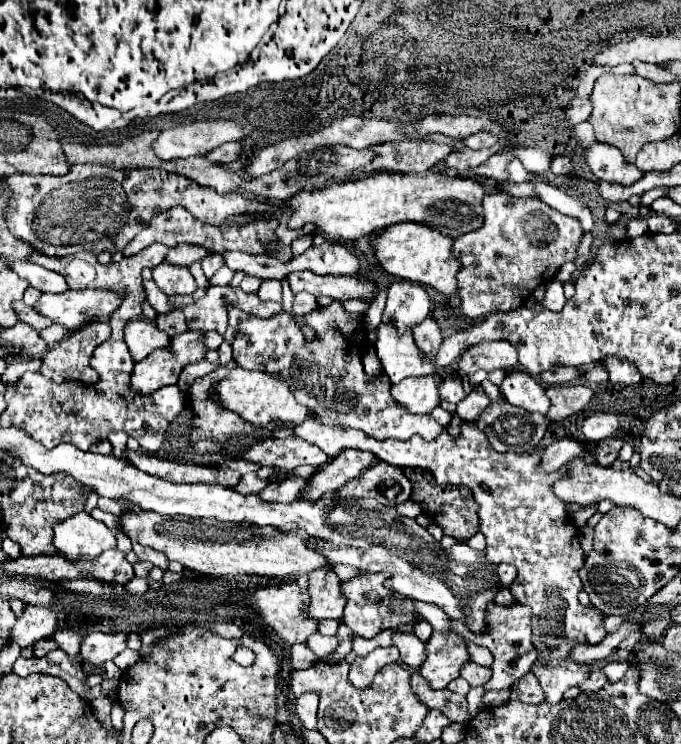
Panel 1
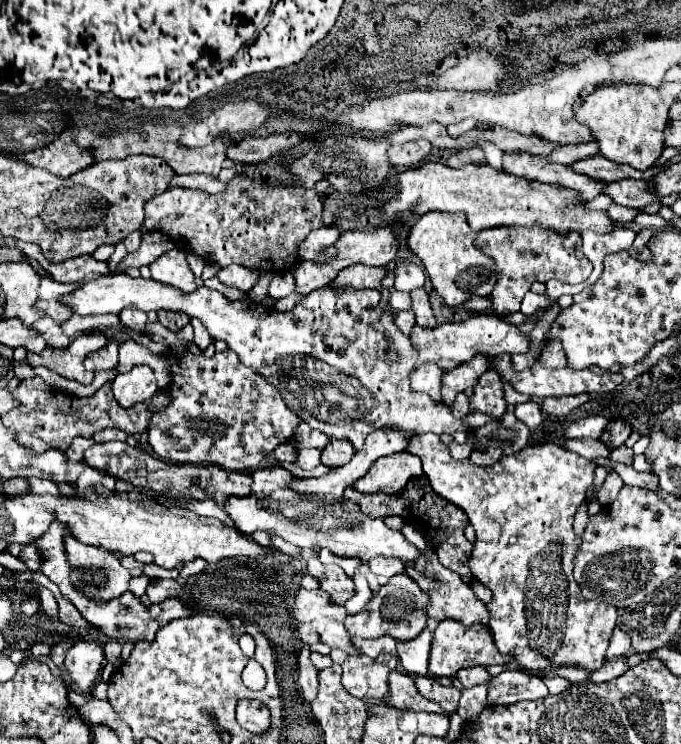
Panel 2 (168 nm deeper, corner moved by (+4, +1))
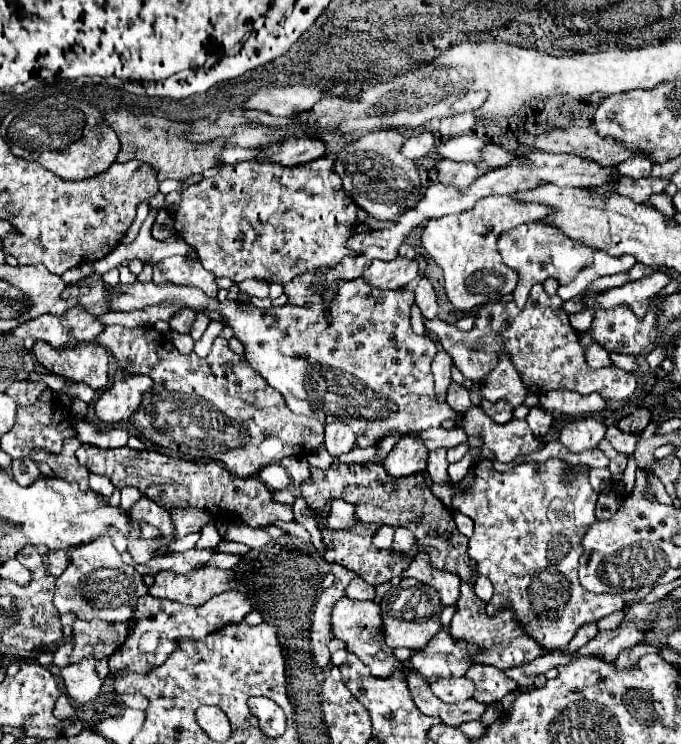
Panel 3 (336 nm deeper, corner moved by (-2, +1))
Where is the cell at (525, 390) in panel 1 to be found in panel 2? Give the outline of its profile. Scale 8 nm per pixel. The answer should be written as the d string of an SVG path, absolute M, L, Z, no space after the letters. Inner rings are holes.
M517 403L515 405L515 415L517 419L521 419L529 429L537 429L543 421L543 411L541 411L541 405L539 403Z

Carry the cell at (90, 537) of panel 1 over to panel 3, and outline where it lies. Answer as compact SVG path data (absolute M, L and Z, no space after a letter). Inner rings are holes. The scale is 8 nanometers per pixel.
M111 537L107 539L93 539L91 543L79 545L71 551L71 565L61 573L61 577L55 581L55 607L59 613L75 613L79 619L103 619L109 623L115 621L127 621L131 617L131 609L135 607L137 599L147 595L147 585L143 581L143 575L139 575L131 565L125 565L119 551L115 549ZM99 569L113 569L117 575L117 581L91 581L89 577Z

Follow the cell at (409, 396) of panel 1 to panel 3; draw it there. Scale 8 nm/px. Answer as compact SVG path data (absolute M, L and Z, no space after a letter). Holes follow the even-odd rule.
M439 351L431 363L431 371L435 377L435 397L443 403L447 395L447 387L451 383L451 355L447 351Z

